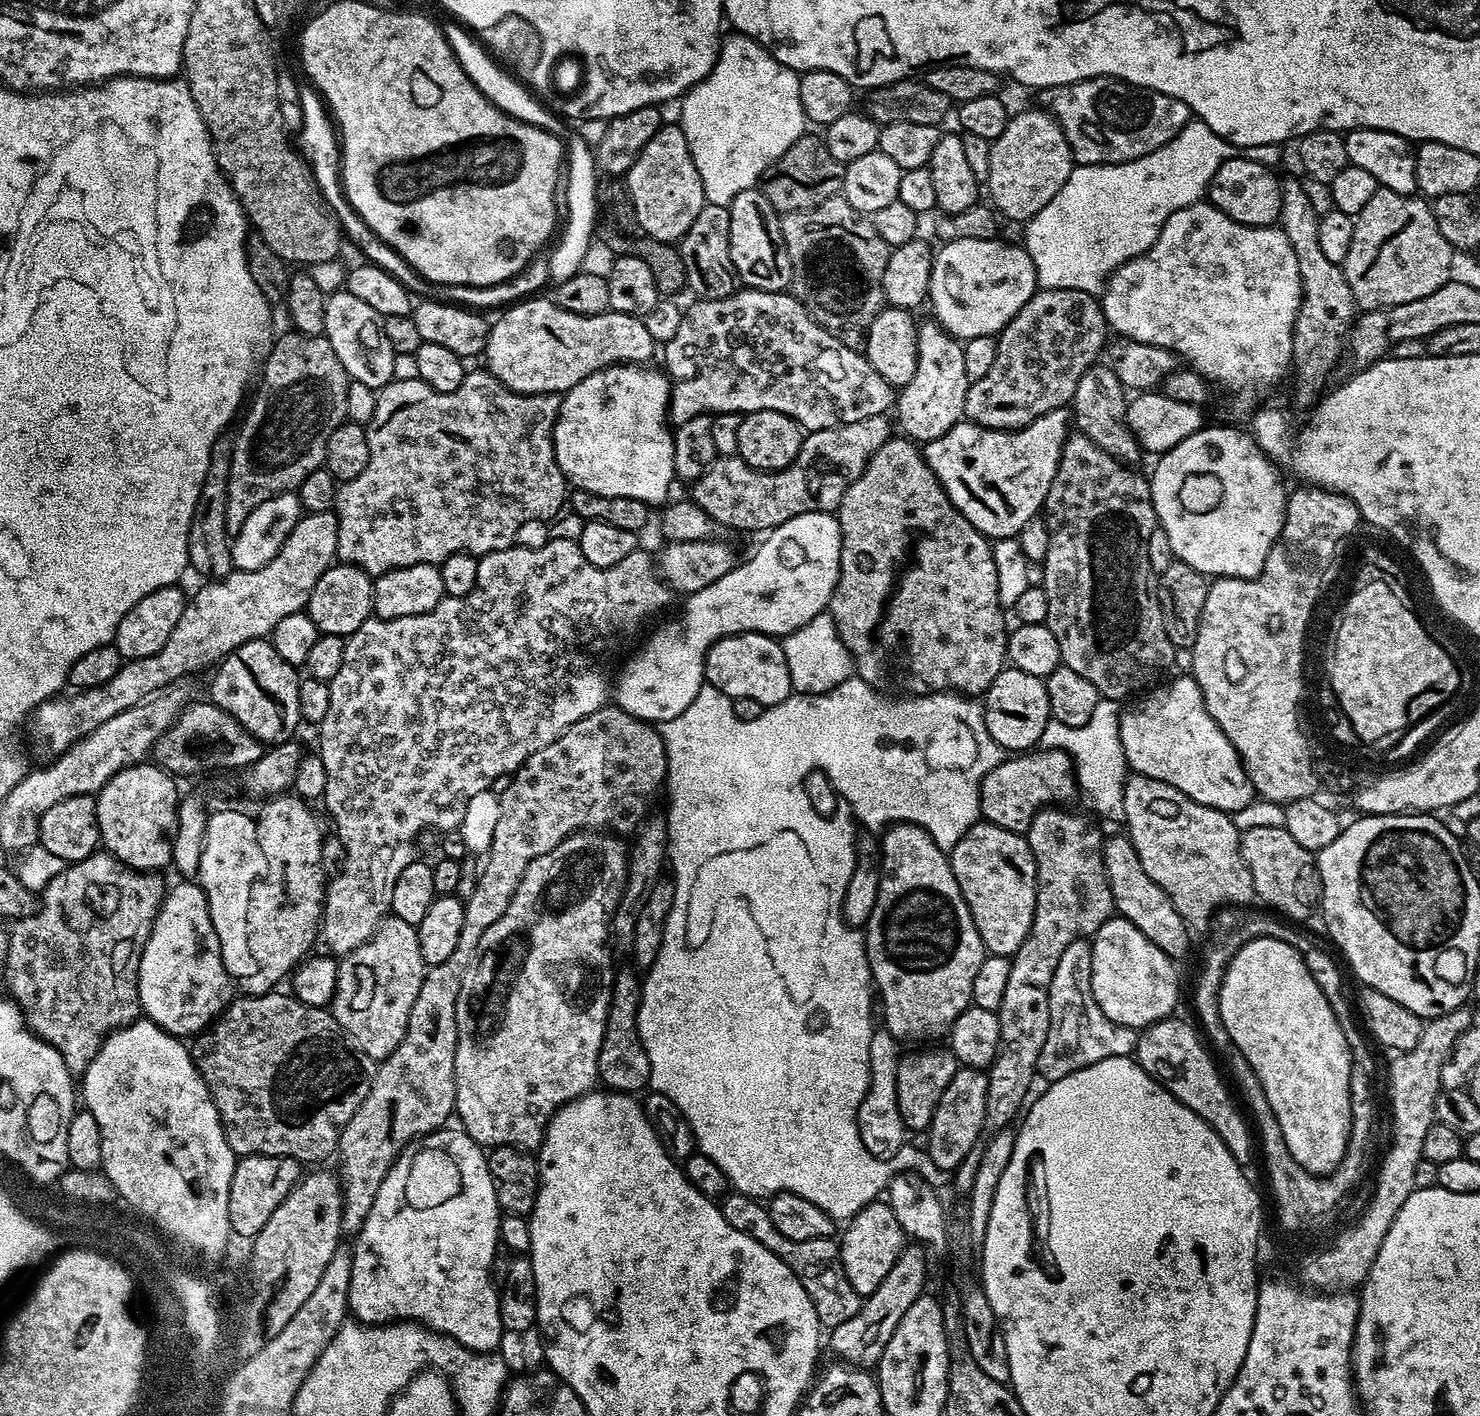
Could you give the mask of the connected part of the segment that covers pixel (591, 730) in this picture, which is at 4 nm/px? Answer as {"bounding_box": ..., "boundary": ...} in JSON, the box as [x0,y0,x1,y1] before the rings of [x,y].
{"bounding_box":[338,706,668,1234],"boundary":[[[615,706],[599,708],[594,714],[574,722],[574,726],[550,742],[550,746],[542,746],[538,754],[530,754],[524,765],[517,772],[511,773],[507,781],[508,789],[500,796],[500,813],[492,828],[492,849],[488,852],[488,861],[485,862],[480,877],[475,877],[472,893],[464,900],[464,917],[458,943],[454,945],[454,951],[450,953],[450,958],[446,958],[446,962],[438,962],[425,971],[422,990],[418,990],[418,998],[414,998],[406,1034],[402,1042],[398,1042],[398,1050],[379,1061],[372,1078],[370,1094],[362,1098],[362,1106],[354,1110],[354,1118],[346,1122],[340,1135],[338,1175],[340,1187],[344,1190],[342,1228],[345,1233],[355,1234],[360,1231],[366,1222],[366,1214],[370,1214],[370,1206],[374,1206],[374,1194],[378,1194],[382,1178],[386,1178],[401,1152],[431,1132],[440,1131],[451,1121],[448,1119],[453,1119],[456,1111],[454,1054],[458,1042],[456,1011],[462,978],[478,950],[478,942],[482,942],[482,934],[486,934],[486,930],[490,930],[490,926],[502,918],[506,906],[510,906],[510,898],[514,898],[514,890],[518,890],[518,882],[522,882],[526,866],[530,866],[534,858],[557,848],[574,832],[607,830],[612,834],[635,833],[644,823],[644,811],[651,806],[656,791],[665,787],[667,774],[668,755],[659,731],[651,723],[634,718],[634,714],[626,714],[626,710]]]}

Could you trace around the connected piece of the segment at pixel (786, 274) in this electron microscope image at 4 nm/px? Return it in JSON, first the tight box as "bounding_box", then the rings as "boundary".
{"bounding_box":[728,187,792,292],"boundary":[[[759,187],[742,190],[738,198],[728,205],[730,214],[730,262],[741,285],[783,292],[792,282],[792,263],[782,238],[781,213],[766,199]]]}

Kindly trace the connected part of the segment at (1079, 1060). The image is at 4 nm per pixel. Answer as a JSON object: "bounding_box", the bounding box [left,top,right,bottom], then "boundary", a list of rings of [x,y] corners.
{"bounding_box":[1037,939,1137,1081],"boundary":[[[1087,939],[1075,940],[1066,946],[1058,970],[1050,982],[1050,1030],[1046,1034],[1046,1046],[1038,1054],[1037,1073],[1045,1081],[1061,1080],[1094,1062],[1102,1062],[1115,1056],[1132,1056],[1136,1050],[1137,1029],[1116,1024],[1094,1002],[1090,986],[1092,973],[1092,946]]]}

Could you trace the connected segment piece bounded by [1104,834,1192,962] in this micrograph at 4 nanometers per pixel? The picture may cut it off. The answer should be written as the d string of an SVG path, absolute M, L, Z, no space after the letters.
M1109 835L1105 839L1104 865L1115 911L1125 920L1134 922L1134 926L1138 926L1138 930L1142 930L1142 934L1146 934L1146 938L1150 938L1150 942L1154 942L1158 950L1162 950L1162 954L1166 954L1173 962L1186 959L1188 947L1192 944L1188 937L1188 923L1182 918L1182 914L1178 914L1178 910L1174 910L1174 902L1166 898L1158 882L1154 882L1154 878L1150 878L1150 874L1142 870L1142 862L1138 862L1138 854L1127 835Z

